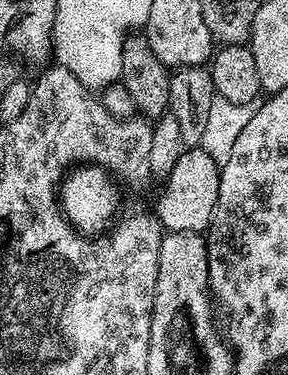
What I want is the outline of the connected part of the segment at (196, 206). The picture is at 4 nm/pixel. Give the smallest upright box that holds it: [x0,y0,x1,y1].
[153,148,221,234]

